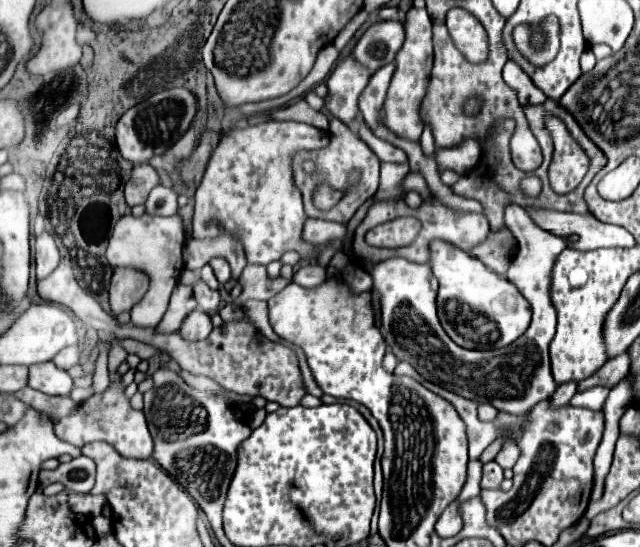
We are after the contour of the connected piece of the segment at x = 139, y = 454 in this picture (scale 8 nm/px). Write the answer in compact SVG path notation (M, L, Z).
M118 339L112 341L110 347L110 357L108 357L108 371L110 371L110 385L106 391L96 393L82 401L74 413L68 417L62 417L54 423L56 437L60 437L66 443L72 443L76 447L94 443L94 441L106 441L110 443L120 455L124 457L134 457L134 459L150 459L154 453L154 443L152 435L148 431L148 423L142 411L134 411L128 403L128 397L124 395L124 385L118 375L118 365L128 357L124 347L120 345Z

